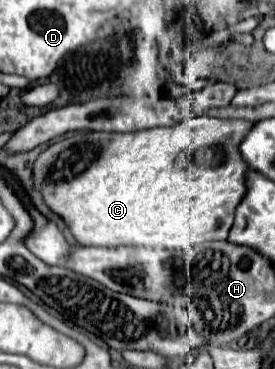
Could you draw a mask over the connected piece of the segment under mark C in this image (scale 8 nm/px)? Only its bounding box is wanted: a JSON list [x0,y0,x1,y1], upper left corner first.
[33,116,255,248]

